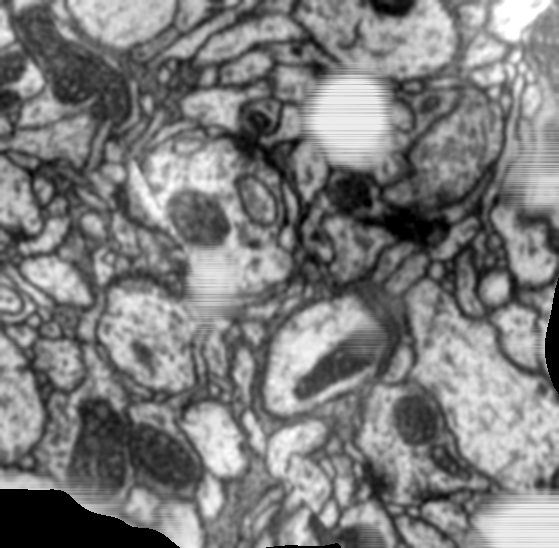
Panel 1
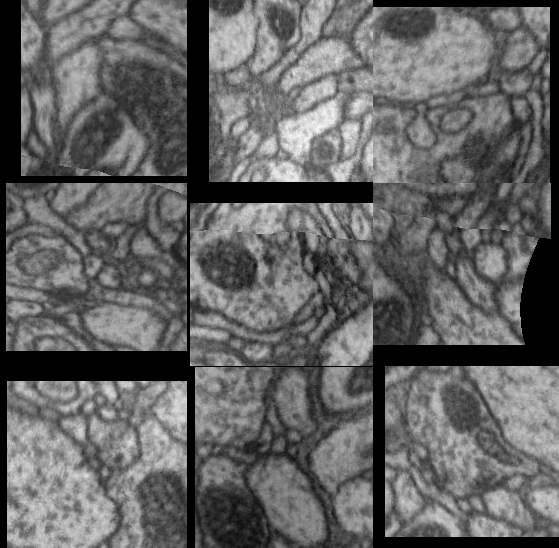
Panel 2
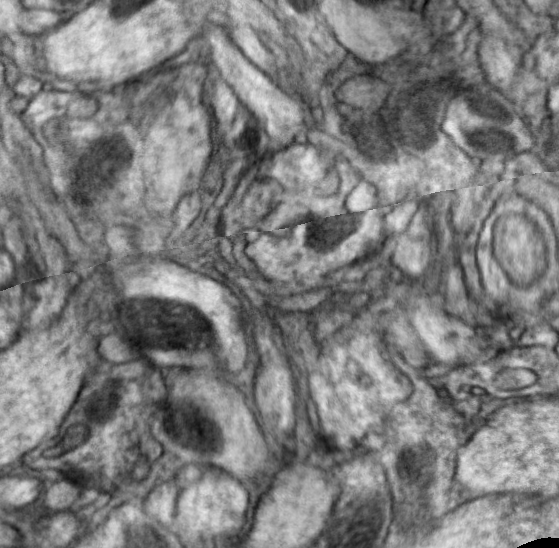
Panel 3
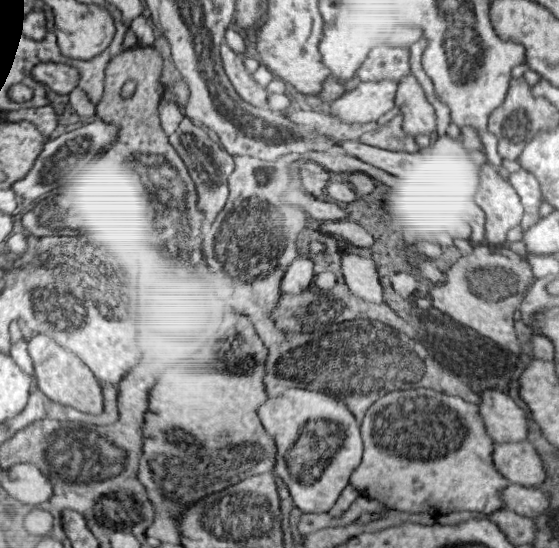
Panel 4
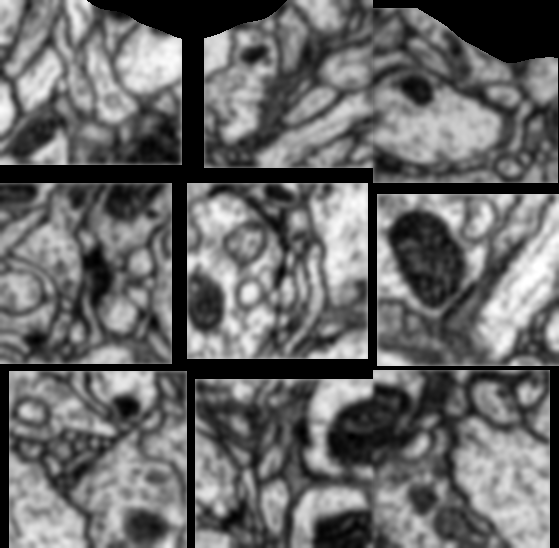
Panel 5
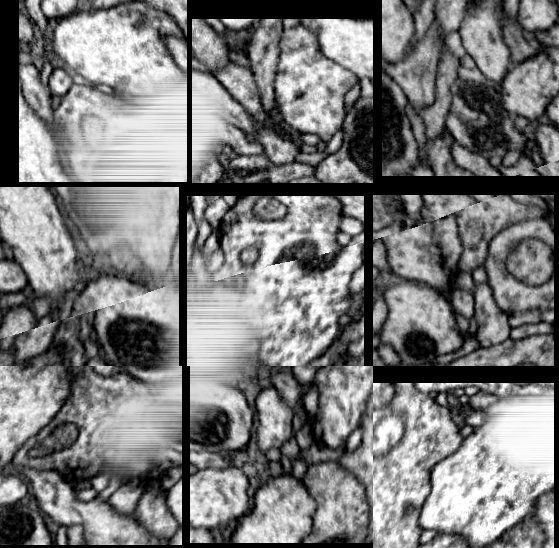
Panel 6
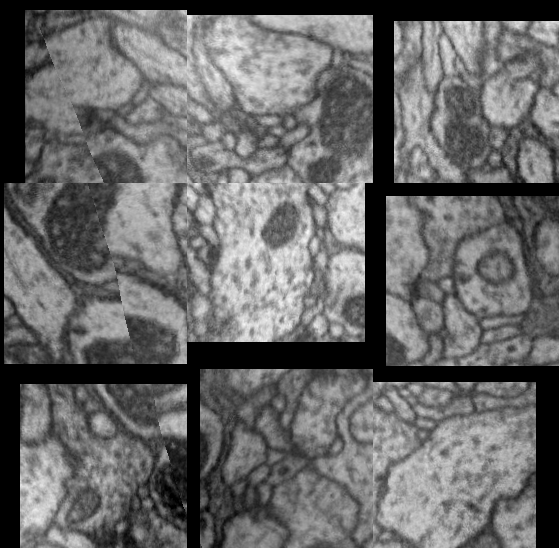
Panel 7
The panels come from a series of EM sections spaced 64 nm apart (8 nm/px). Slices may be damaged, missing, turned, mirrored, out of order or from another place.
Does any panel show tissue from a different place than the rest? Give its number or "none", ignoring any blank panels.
4

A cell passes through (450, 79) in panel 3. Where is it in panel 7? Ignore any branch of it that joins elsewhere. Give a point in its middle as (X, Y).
(451, 210)

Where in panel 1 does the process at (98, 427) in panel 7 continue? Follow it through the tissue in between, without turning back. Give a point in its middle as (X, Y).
(401, 361)

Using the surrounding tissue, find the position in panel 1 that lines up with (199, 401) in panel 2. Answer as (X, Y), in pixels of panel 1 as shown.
(136, 344)

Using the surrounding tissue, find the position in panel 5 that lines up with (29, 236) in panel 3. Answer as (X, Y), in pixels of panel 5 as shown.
(488, 339)

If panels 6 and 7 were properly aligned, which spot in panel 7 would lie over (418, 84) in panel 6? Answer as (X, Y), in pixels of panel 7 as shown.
(413, 90)

